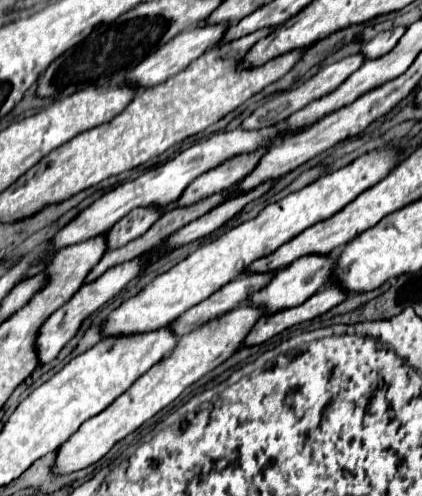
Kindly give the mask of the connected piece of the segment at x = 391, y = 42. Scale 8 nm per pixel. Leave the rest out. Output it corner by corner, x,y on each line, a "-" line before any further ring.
396,27
396,29
390,29
390,31
384,31
384,33
378,33
372,41
368,41
360,53
364,55
364,59
376,59
384,53
388,53
396,43
398,39
404,35
404,27

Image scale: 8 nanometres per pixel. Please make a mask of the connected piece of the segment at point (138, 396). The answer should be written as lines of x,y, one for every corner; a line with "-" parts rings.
242,305
230,313
224,313
218,319
212,319
196,327
196,331
190,331
188,335
184,335
178,341
176,349
168,357
164,357
160,363
156,363
156,367
152,367
152,371
148,371
148,375
144,375
140,383
134,383
128,391
124,391
124,395
120,395
120,399
116,399
116,403
112,403
112,407
108,407
104,415
96,415
96,419
88,419
88,423
84,423
84,427
80,427
80,431
76,431
76,435
72,435
58,449
54,471
72,473
102,459
112,449
114,443
124,439
128,433
136,431
152,415
156,415
160,409
170,405
188,385
196,383
208,371
224,363
238,347
242,347
248,331
262,317
262,313
264,313
264,307
260,305

